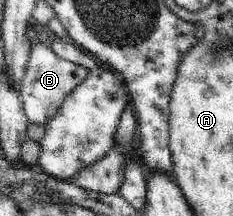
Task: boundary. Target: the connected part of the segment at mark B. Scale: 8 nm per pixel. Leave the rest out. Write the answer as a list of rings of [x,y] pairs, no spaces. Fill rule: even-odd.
[[[46,37],[45,40],[36,39],[32,42],[25,71],[26,75],[23,77],[19,88],[19,101],[26,114],[27,123],[34,123],[34,125],[48,124],[68,94],[82,85],[89,72],[85,67],[59,58],[51,49],[51,42]]]

